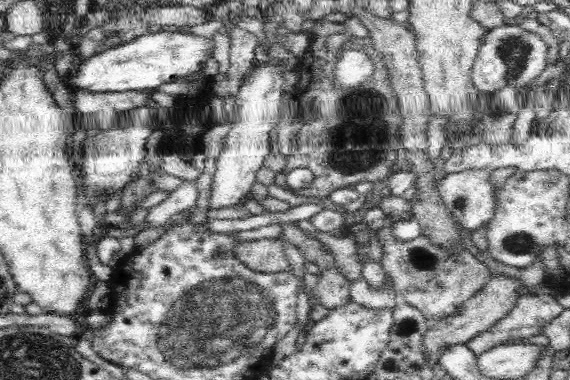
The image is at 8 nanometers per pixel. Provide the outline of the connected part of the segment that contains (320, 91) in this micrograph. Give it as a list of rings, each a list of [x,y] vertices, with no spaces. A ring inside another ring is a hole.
[[[316,21],[314,27],[310,31],[310,43],[305,53],[300,57],[294,70],[298,73],[298,102],[300,102],[300,116],[312,116],[312,110],[315,114],[327,114],[327,119],[322,119],[320,122],[302,123],[302,128],[298,132],[298,142],[296,142],[296,151],[292,156],[287,158],[286,167],[274,174],[276,176],[275,184],[298,196],[326,198],[332,192],[344,187],[350,187],[360,182],[376,182],[387,177],[391,173],[391,169],[397,162],[398,151],[402,148],[401,145],[401,126],[406,120],[400,118],[398,106],[396,106],[396,96],[391,85],[391,77],[388,74],[388,69],[383,61],[383,56],[378,50],[370,47],[368,51],[371,60],[374,60],[373,74],[368,77],[359,87],[334,89],[332,87],[330,76],[332,73],[332,65],[340,58],[340,52],[336,54],[328,51],[326,47],[326,38],[331,34],[343,34],[345,28],[343,23],[334,23],[329,21]],[[299,167],[309,169],[314,180],[308,188],[291,189],[286,180],[287,175]]]

